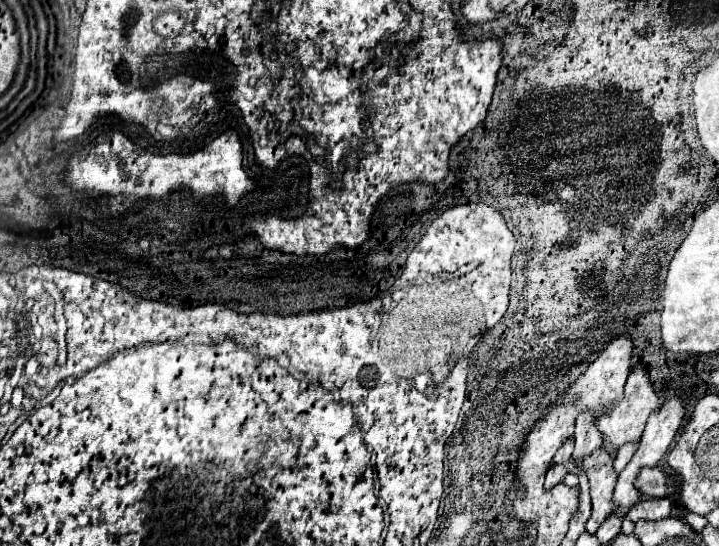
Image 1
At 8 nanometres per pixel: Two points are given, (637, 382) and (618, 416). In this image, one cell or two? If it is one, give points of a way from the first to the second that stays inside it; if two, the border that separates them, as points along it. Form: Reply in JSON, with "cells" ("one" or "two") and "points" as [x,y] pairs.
{"cells":"one","points":[[627,416]]}

